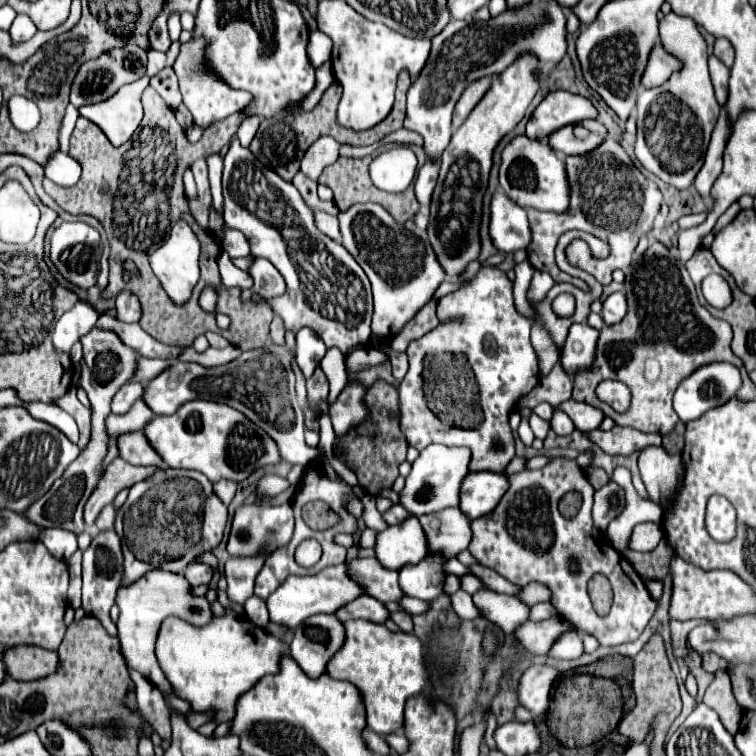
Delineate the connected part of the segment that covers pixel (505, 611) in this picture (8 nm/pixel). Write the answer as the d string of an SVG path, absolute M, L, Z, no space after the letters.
M480 589L472 595L480 617L500 627L506 635L510 635L520 623L528 619L528 605L518 601L512 595L500 595L490 589Z

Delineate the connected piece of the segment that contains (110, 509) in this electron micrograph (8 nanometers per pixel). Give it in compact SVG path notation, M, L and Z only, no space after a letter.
M114 505L104 507L104 509L102 509L102 513L100 513L100 517L96 519L96 527L98 527L98 531L108 531L108 529L114 529L114 515L116 515Z

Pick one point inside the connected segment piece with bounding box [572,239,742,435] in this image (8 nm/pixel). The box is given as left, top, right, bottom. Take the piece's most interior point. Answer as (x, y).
(666, 334)

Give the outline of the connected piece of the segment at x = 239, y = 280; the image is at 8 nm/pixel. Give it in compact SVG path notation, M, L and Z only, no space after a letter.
M222 253L218 257L218 267L220 267L220 275L222 275L224 287L238 287L240 289L250 289L252 287L250 273L240 271L238 267L234 267L226 253Z

